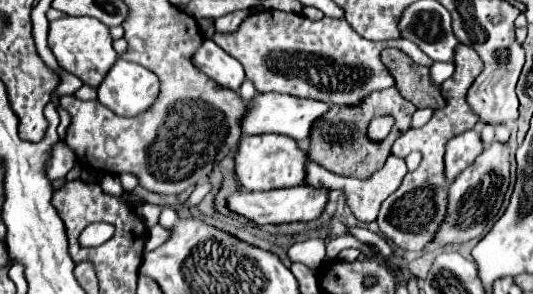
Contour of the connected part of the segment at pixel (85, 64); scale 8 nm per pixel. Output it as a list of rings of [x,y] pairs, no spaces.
[[[61,17],[51,21],[49,25],[49,47],[57,57],[57,63],[77,75],[85,85],[99,87],[107,75],[107,71],[117,61],[117,53],[113,49],[113,37],[109,35],[109,27],[93,17]]]

